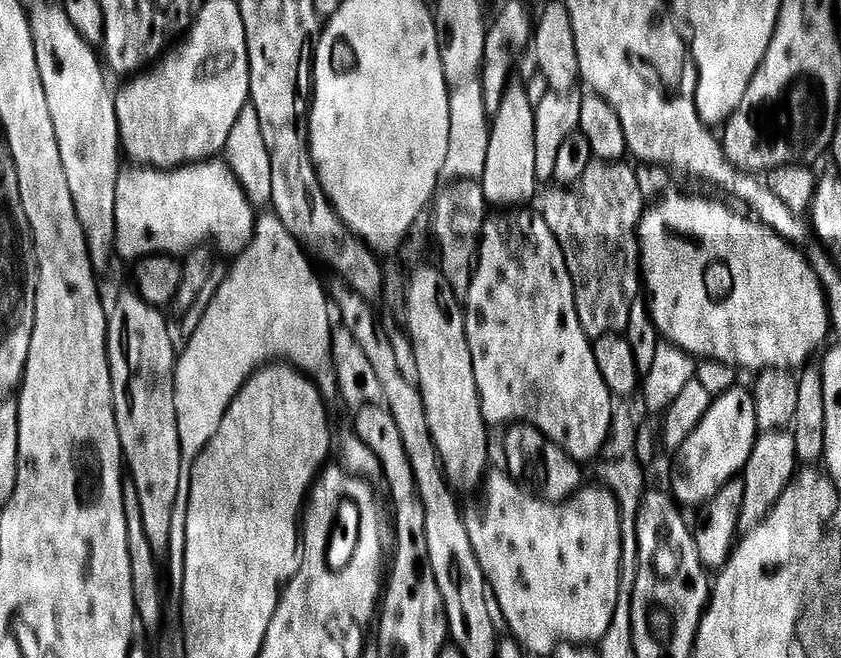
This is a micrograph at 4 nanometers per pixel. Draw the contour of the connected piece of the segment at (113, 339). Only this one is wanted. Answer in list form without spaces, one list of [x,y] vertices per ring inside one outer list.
[[[131,291],[122,293],[108,312],[108,361],[114,390],[114,414],[126,472],[142,506],[146,538],[155,552],[164,554],[170,542],[174,502],[182,490],[180,475],[186,472],[174,410],[178,344],[176,348],[167,322],[160,317],[161,309],[147,304],[139,291]]]

